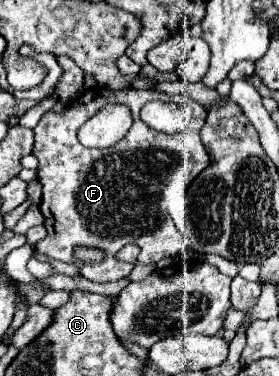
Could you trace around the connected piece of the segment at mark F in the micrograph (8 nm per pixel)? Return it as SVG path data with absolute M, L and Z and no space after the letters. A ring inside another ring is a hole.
M90 88L86 90L82 96L78 96L70 106L66 106L62 112L44 112L44 116L40 118L38 126L34 128L34 148L32 154L38 158L38 180L44 186L44 198L40 202L42 214L44 214L44 226L46 226L46 236L34 244L34 250L40 254L46 254L52 260L62 260L62 262L70 262L70 264L78 264L82 270L82 276L92 280L92 282L110 282L110 280L120 280L126 278L132 272L132 264L126 262L118 262L114 258L114 254L124 248L126 244L136 244L140 246L140 254L138 254L138 262L140 264L154 264L162 258L168 256L176 256L180 254L184 248L188 248L186 236L178 230L178 234L172 234L172 226L176 228L174 220L172 220L172 208L174 204L178 204L178 200L184 200L184 194L188 190L188 186L192 184L192 180L208 166L208 152L200 140L200 128L206 122L208 112L204 110L202 104L184 98L184 96L172 96L172 94L164 94L164 92L156 92L156 90L134 90L134 88L124 88L124 90L110 90L110 88ZM150 100L170 100L170 102L190 102L194 104L194 116L192 116L192 126L190 132L180 132L180 134L164 134L158 132L154 128L148 128L142 120L140 120L140 110L144 104L148 104ZM106 104L126 104L132 110L132 118L134 124L128 130L126 138L118 140L114 146L104 148L104 150L96 150L96 148L86 148L78 142L76 132L78 128L92 118L102 106ZM76 246L88 246L88 248L96 248L102 250L106 256L102 262L98 264L84 264L78 262L74 258L74 248Z

